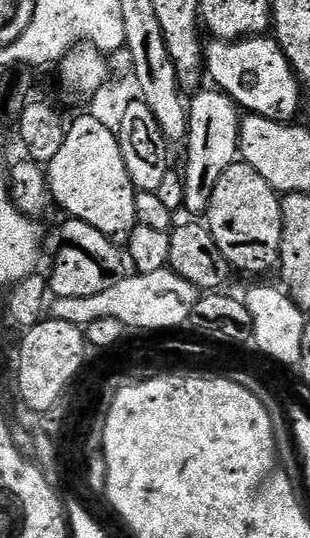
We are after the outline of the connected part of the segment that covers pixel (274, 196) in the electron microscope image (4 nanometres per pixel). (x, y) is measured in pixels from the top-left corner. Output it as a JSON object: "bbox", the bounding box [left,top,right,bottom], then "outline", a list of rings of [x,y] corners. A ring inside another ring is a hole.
{"bbox":[205,161,283,273],"outline":[[[236,161],[221,175],[205,216],[218,249],[234,270],[263,273],[275,269],[283,240],[283,206],[278,192],[252,166]]]}

